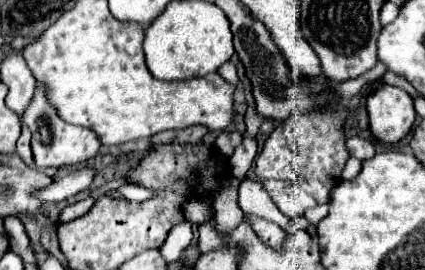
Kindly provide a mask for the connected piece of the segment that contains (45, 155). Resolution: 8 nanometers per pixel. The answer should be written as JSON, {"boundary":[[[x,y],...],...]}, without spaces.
{"boundary":[[[36,87],[36,95],[34,95],[30,107],[26,109],[26,113],[22,115],[22,121],[32,131],[32,155],[34,155],[34,163],[36,163],[38,169],[44,169],[44,167],[56,167],[56,169],[74,167],[78,163],[84,163],[84,161],[92,159],[100,149],[98,137],[92,131],[86,131],[84,127],[74,127],[74,125],[58,119],[56,111],[50,107],[50,103],[46,103],[42,87]]]}

